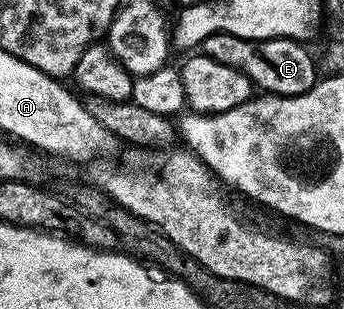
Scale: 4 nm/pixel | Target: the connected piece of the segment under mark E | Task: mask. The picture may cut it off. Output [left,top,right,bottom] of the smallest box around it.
[200,33,320,97]

